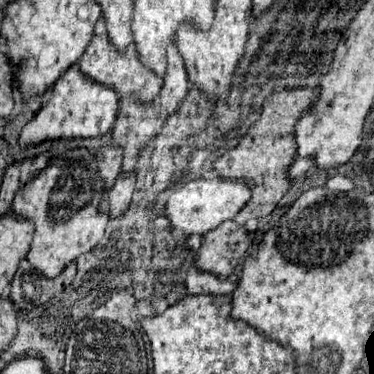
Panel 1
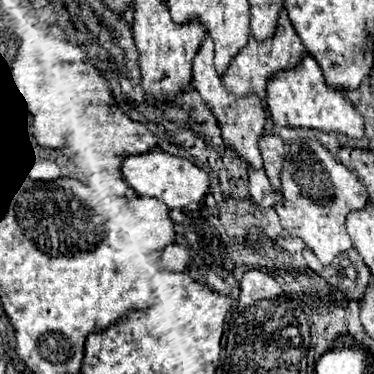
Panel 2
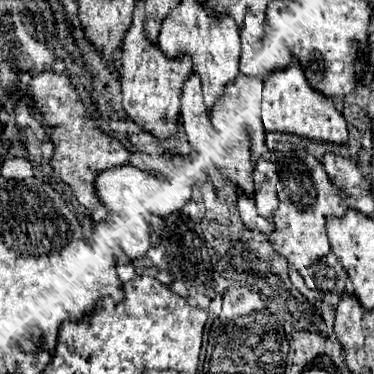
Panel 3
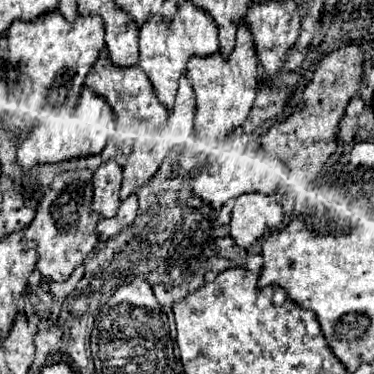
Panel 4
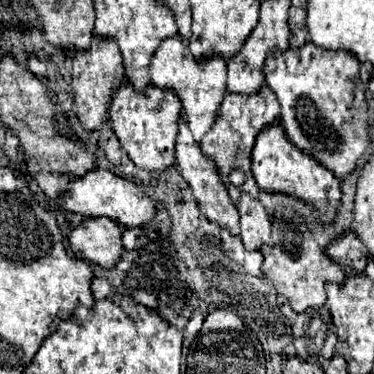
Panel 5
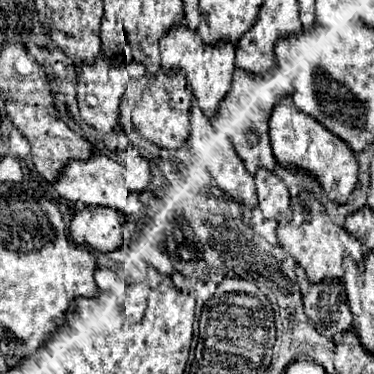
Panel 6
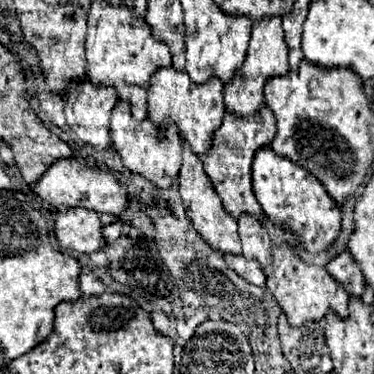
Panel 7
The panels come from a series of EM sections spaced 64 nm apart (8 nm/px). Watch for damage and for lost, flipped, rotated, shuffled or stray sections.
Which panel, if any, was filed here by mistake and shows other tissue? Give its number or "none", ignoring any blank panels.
none

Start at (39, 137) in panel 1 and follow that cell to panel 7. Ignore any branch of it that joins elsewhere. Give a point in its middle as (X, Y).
(294, 200)

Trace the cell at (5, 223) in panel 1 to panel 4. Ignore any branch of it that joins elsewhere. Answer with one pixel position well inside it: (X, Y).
(0, 279)

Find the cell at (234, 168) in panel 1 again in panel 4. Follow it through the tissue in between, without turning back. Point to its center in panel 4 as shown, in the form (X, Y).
(304, 140)

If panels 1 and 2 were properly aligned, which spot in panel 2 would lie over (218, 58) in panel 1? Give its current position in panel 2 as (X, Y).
(162, 36)

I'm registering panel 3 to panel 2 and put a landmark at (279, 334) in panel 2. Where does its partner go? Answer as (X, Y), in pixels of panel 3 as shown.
(260, 349)

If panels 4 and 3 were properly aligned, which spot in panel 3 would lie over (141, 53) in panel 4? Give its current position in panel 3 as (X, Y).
(237, 66)

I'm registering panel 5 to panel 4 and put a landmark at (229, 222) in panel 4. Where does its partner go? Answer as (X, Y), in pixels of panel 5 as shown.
(128, 248)

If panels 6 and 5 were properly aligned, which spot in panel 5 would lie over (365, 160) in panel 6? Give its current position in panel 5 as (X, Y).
(350, 197)

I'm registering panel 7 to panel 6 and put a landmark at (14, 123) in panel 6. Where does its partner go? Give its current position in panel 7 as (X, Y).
(2, 129)

